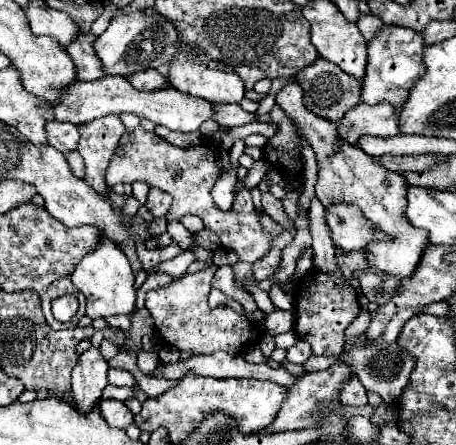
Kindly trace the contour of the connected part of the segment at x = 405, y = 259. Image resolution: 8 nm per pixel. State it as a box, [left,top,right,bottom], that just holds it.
[276,81,428,279]

